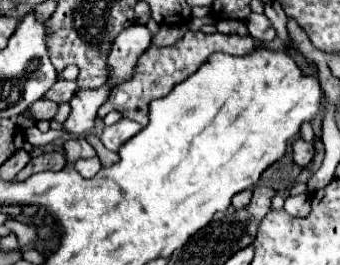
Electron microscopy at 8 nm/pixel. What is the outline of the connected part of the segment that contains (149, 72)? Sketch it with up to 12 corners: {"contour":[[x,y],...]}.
{"contour":[[187,32],[152,46],[97,118],[117,110],[149,122],[149,102],[171,92],[213,52],[247,54],[251,36]]}

